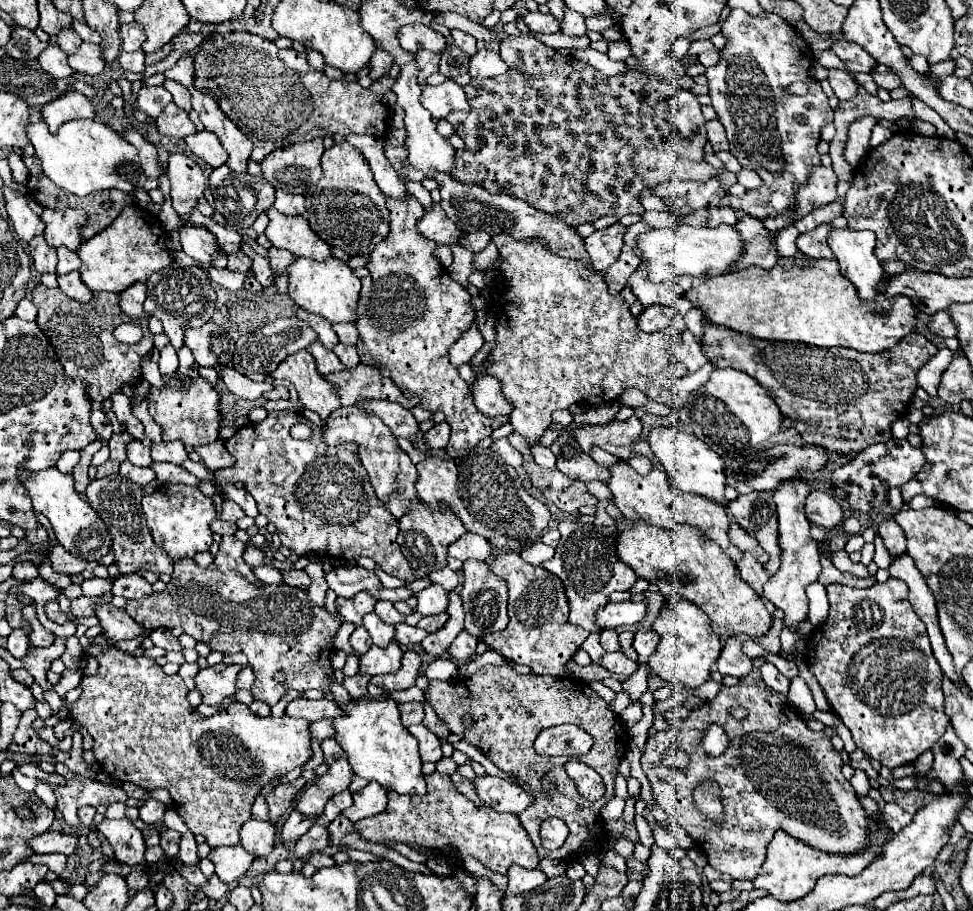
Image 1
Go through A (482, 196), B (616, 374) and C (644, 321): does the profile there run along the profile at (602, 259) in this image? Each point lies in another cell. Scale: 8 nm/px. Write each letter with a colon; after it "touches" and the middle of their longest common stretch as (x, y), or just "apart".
A: touches (587, 254)
B: touches (598, 270)
C: apart

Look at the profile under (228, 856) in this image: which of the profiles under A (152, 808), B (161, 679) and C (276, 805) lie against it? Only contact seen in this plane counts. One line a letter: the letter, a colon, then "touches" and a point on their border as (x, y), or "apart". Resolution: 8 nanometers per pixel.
A: apart
B: touches (225, 846)
C: apart

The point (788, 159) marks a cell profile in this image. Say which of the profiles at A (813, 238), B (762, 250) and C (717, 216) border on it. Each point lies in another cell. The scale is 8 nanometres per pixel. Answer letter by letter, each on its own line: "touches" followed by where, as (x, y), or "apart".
A: apart
B: touches (752, 215)
C: touches (726, 207)

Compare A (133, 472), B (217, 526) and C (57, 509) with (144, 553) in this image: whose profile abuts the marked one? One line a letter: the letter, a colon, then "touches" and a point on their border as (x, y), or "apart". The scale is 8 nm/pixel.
A: touches (130, 479)
B: apart
C: touches (102, 520)

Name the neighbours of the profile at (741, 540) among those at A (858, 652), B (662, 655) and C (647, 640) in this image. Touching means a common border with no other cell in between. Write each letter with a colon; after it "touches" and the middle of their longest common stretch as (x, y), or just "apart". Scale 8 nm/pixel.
A: apart
B: apart
C: apart

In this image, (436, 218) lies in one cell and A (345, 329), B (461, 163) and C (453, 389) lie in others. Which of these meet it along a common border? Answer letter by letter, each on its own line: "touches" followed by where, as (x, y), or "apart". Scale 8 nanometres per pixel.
A: apart
B: apart
C: touches (422, 233)

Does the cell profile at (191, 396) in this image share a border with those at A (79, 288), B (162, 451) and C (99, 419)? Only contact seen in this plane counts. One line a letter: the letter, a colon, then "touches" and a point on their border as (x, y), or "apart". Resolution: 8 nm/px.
A: apart
B: touches (175, 440)
C: apart

